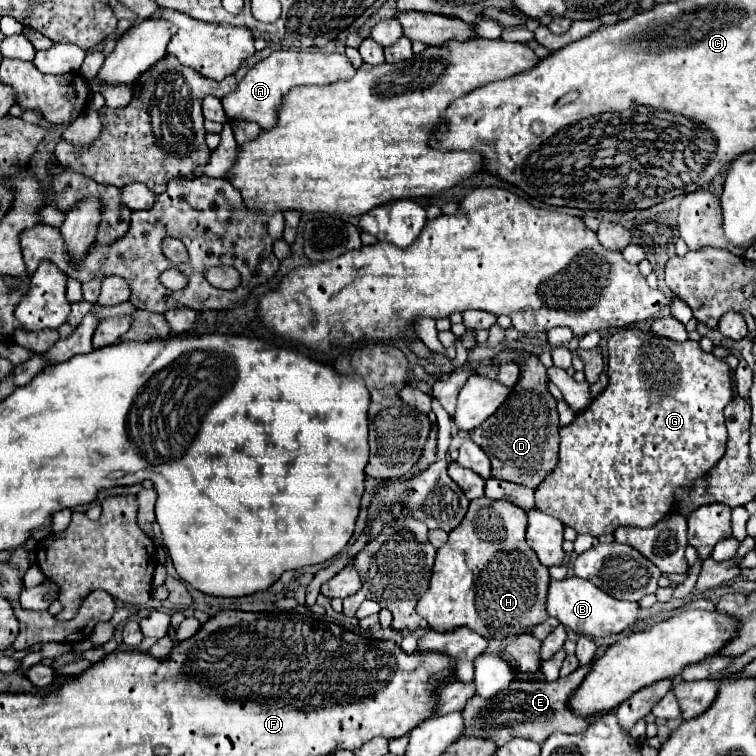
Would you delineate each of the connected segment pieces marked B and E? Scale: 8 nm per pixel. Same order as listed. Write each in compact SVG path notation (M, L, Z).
M578 576L564 578L564 580L552 580L548 598L546 598L546 612L554 618L560 620L566 628L570 628L576 634L584 634L590 638L604 638L604 636L614 636L624 632L630 624L638 622L640 616L640 604L638 602L626 602L626 600L616 600L610 594L602 592L600 588L592 586L586 580L580 580Z
M580 666L576 672L572 672L566 678L558 678L556 682L518 682L518 680L514 680L506 690L498 692L496 696L492 696L488 700L484 700L480 696L472 696L466 704L466 708L462 710L464 732L460 734L460 738L478 736L478 738L492 740L498 746L504 746L512 738L520 736L520 738L528 738L528 740L542 744L552 732L576 734L576 732L584 730L590 722L594 722L602 714L596 714L592 718L578 718L568 710L566 702L568 702L570 694L582 684L588 670L590 670L590 666Z

